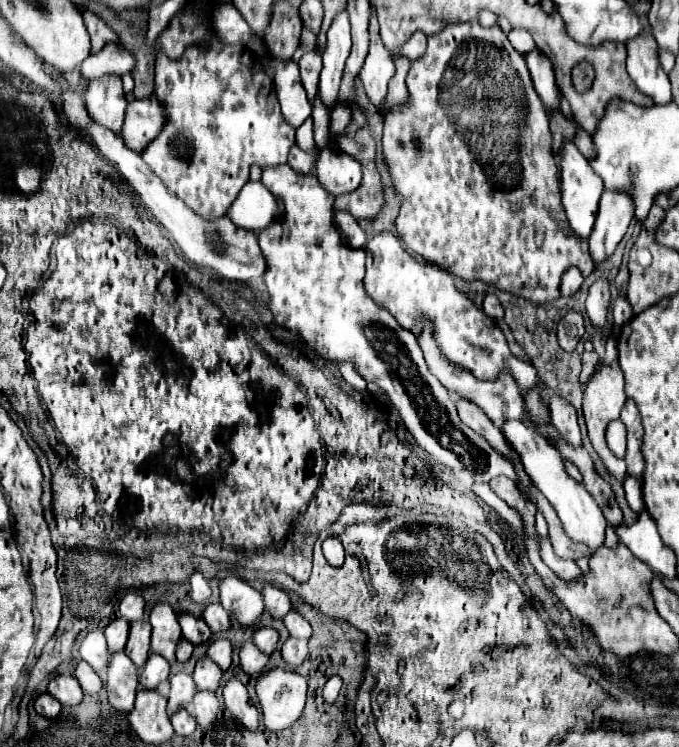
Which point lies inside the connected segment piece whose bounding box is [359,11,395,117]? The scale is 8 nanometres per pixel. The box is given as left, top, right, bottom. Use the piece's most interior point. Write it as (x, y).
(378, 69)

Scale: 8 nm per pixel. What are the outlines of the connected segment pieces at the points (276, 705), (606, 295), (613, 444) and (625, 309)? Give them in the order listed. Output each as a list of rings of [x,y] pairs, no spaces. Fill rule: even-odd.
[[[273,667],[257,677],[255,691],[265,729],[283,731],[303,713],[307,679],[293,669]]]
[[[597,279],[593,287],[589,289],[587,297],[587,315],[593,325],[603,327],[607,321],[607,309],[611,305],[611,293],[609,293],[609,281],[607,279]]]
[[[619,419],[609,423],[609,427],[607,427],[607,443],[609,443],[609,449],[611,449],[619,459],[625,457],[627,431],[625,431],[625,425],[623,425]]]
[[[618,296],[613,301],[612,312],[614,324],[622,326],[633,318],[633,310],[627,299]]]

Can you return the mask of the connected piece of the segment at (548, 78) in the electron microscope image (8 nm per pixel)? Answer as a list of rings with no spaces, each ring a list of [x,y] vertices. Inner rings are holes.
[[[531,51],[529,55],[525,55],[525,61],[527,61],[533,85],[539,93],[543,105],[547,109],[559,107],[559,87],[555,83],[553,65],[549,63],[549,59],[541,51]]]

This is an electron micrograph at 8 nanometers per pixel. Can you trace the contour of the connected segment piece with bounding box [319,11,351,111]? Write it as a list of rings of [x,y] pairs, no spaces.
[[[341,11],[335,15],[333,23],[327,29],[327,43],[323,51],[323,71],[321,71],[321,97],[327,105],[329,111],[333,111],[337,93],[339,93],[339,83],[341,83],[341,73],[345,67],[345,59],[351,49],[351,35],[349,35],[349,15],[347,11]]]

